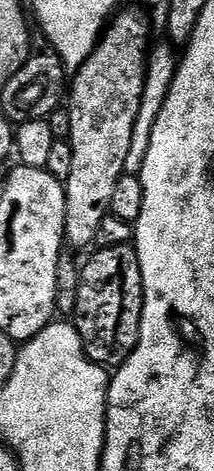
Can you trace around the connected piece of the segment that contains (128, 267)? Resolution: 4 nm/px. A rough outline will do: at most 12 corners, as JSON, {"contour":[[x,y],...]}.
{"contour":[[127,244],[99,251],[81,272],[73,325],[87,358],[120,365],[138,341],[121,331]]}

